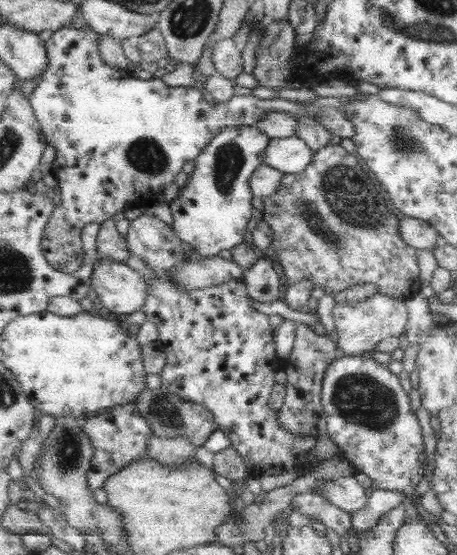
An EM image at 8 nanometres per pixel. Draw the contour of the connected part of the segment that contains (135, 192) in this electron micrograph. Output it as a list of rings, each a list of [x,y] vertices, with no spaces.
[[[67,26],[53,32],[46,40],[49,68],[41,76],[30,99],[48,144],[57,151],[51,171],[61,193],[54,204],[53,216],[42,240],[42,250],[59,272],[75,274],[83,266],[86,256],[82,233],[87,224],[102,224],[121,211],[141,211],[151,202],[163,198],[165,186],[175,182],[175,178],[184,172],[183,167],[187,162],[197,161],[224,127],[254,126],[272,111],[307,116],[313,120],[313,124],[318,125],[316,117],[322,112],[319,106],[301,106],[299,102],[281,99],[261,100],[252,95],[235,96],[227,104],[215,103],[213,106],[203,96],[204,90],[197,90],[193,86],[173,88],[167,86],[161,77],[142,75],[133,68],[127,71],[111,68],[103,62],[97,41],[99,32],[95,32],[91,26],[83,30]]]

